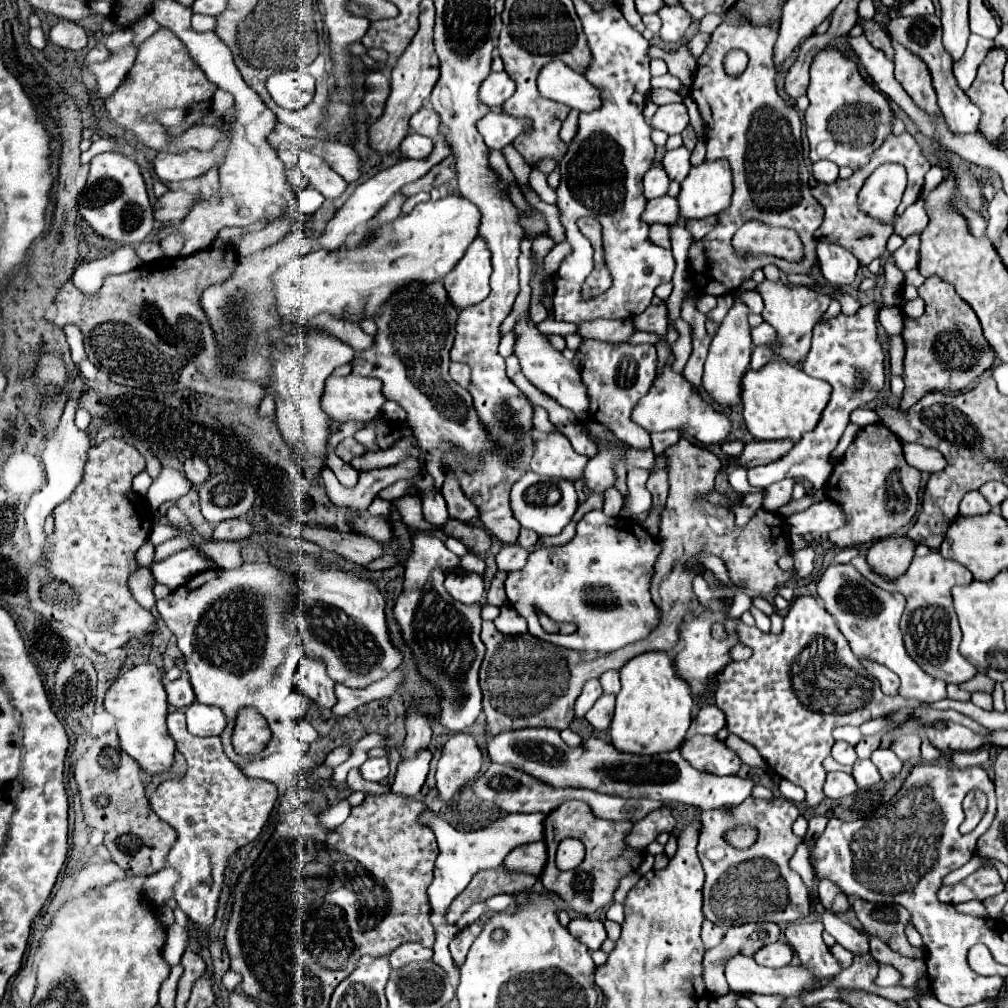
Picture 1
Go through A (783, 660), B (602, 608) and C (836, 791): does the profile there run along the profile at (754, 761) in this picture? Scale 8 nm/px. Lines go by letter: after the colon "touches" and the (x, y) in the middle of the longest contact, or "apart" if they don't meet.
A: touches (755, 749)
B: apart
C: apart

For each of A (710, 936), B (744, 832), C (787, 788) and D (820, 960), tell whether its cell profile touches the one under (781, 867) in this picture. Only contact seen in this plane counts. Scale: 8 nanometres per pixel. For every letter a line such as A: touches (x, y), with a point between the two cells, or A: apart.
A: touches (716, 925)
B: touches (738, 825)
C: touches (787, 799)
D: touches (790, 923)

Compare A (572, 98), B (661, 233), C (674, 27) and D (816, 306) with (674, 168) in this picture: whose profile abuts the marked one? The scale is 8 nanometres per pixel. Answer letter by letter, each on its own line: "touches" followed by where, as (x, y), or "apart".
A: apart
B: apart
C: apart
D: apart

